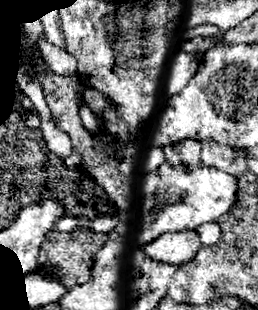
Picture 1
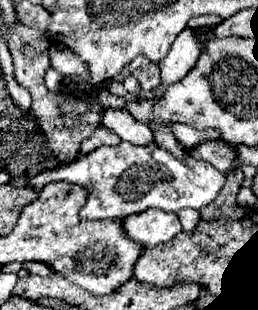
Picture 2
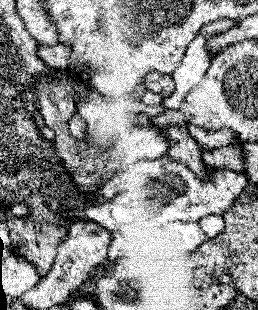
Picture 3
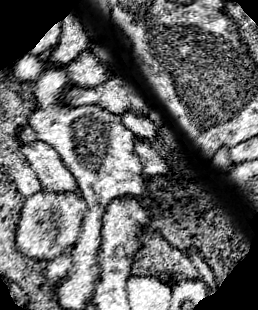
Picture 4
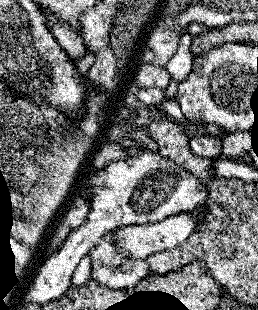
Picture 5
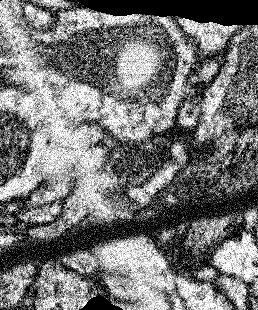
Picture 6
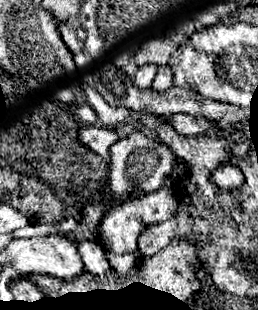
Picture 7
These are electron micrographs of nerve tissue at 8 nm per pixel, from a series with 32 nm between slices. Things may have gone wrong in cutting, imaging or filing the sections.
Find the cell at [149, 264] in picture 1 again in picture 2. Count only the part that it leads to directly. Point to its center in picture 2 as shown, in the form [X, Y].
[92, 255]

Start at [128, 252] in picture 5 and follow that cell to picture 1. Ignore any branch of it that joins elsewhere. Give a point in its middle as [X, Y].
[173, 248]

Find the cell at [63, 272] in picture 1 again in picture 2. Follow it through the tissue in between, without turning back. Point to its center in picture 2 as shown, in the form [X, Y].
[2, 204]

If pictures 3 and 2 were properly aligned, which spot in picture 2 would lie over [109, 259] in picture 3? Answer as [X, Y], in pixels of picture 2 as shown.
[77, 223]

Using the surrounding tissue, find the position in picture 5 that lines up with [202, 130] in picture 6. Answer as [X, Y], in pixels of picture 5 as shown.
[82, 112]

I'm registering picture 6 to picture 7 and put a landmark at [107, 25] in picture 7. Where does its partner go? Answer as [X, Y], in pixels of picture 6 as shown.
[165, 68]

